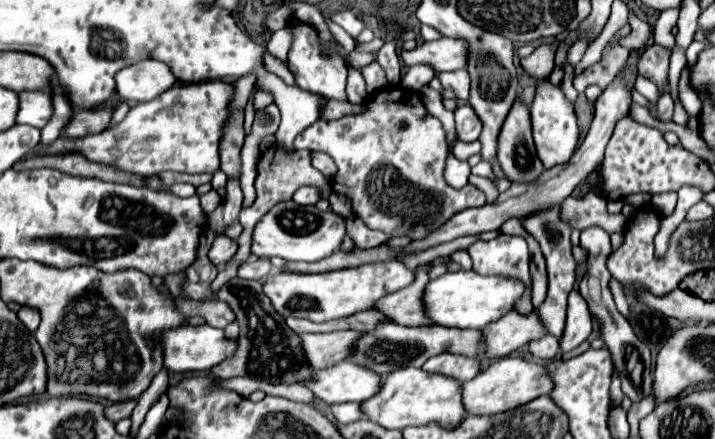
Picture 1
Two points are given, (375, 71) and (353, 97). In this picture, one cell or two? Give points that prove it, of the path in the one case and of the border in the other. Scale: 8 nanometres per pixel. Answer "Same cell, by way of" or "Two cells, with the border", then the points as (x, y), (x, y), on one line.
Two cells, with the border (359, 70), (359, 72), (361, 72), (361, 74), (363, 75), (363, 78), (365, 78), (365, 82), (367, 84), (367, 92), (369, 92), (370, 95)

